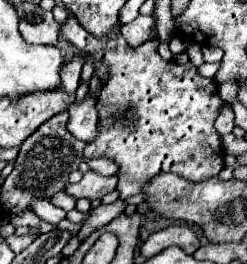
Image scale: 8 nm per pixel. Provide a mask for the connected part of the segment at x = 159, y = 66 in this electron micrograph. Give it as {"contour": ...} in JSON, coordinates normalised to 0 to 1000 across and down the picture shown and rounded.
{"contour":[[[283,61],[251,129],[316,189],[413,227],[445,265],[437,318],[389,379],[397,508],[340,561],[348,598],[462,598],[486,621],[486,750],[510,758],[656,652],[704,652],[769,689],[818,689],[883,667],[907,636],[907,576],[883,538],[866,455],[899,379],[883,326],[850,295],[818,295],[802,265],[753,235],[672,235],[640,205],[640,152],[607,152],[559,182],[518,174],[494,136],[389,144]]]}

